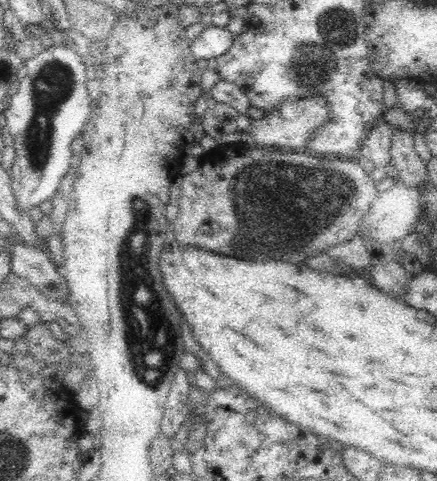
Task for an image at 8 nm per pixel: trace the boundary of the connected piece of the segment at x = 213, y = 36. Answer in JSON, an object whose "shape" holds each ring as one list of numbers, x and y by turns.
{"shape":[[210,25,204,28,190,45,191,54,197,60,212,60,223,56,233,44,234,35,227,27]]}

